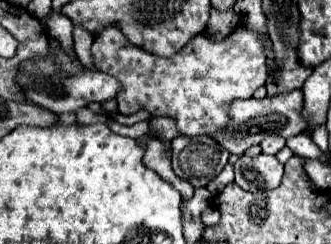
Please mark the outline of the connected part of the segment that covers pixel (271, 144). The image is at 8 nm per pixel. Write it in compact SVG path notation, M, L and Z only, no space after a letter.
M278 135L266 137L266 139L260 143L262 153L270 153L270 155L276 155L284 145L286 145L286 139L284 139L284 137L278 137Z

